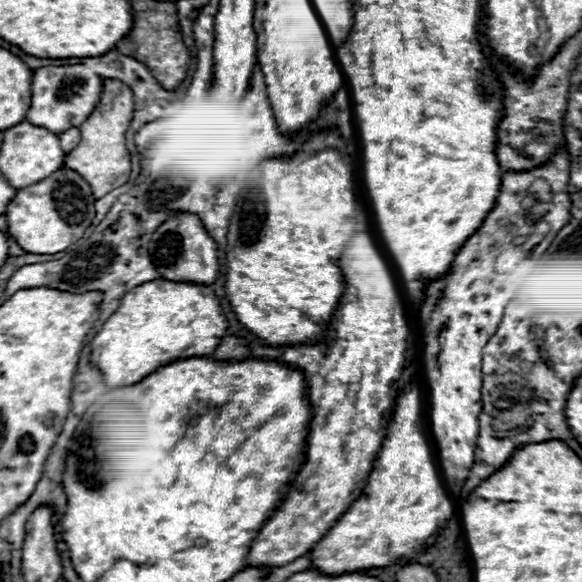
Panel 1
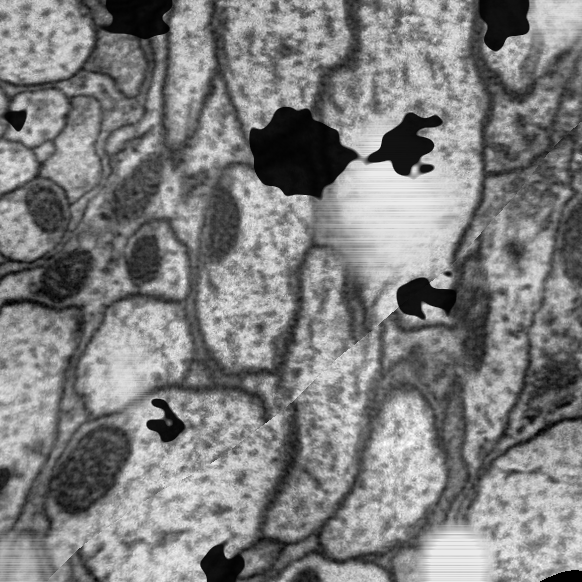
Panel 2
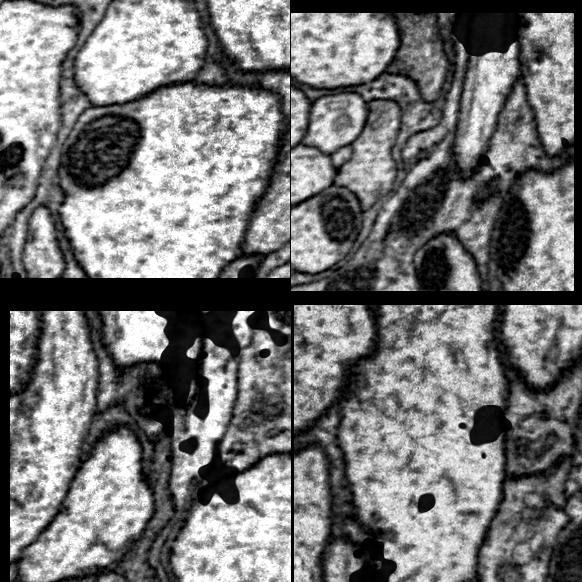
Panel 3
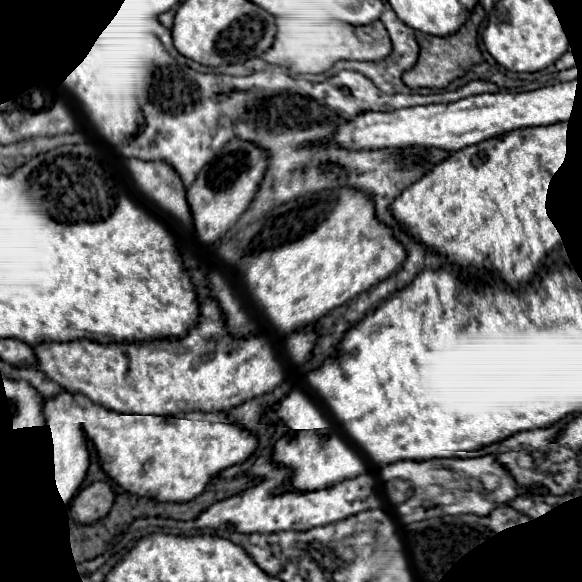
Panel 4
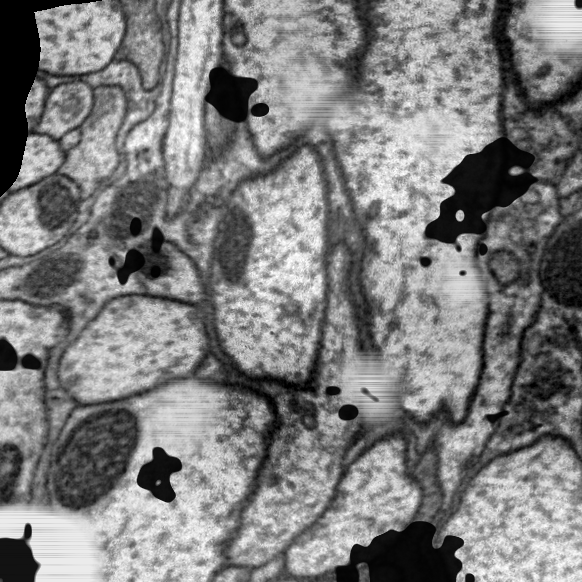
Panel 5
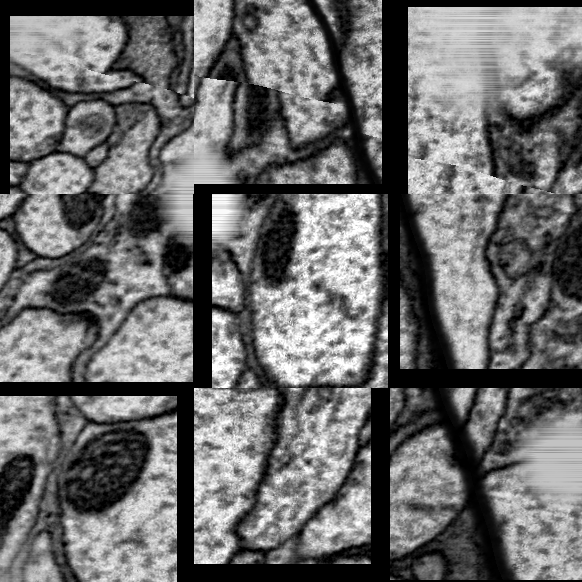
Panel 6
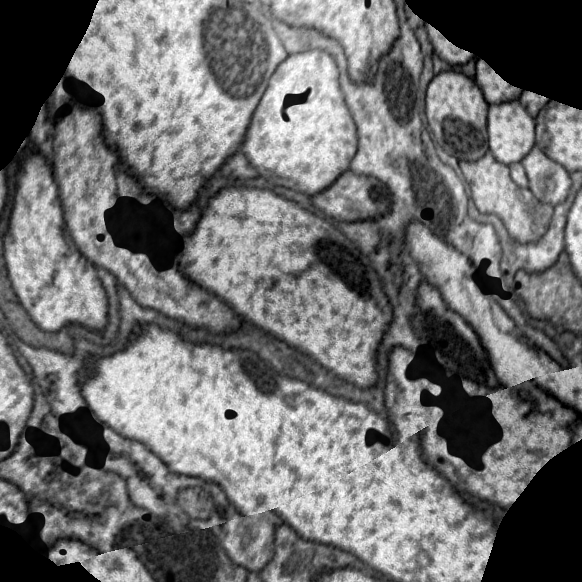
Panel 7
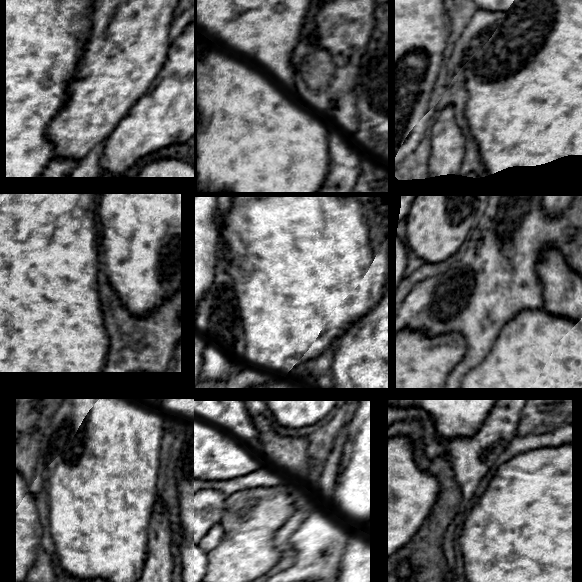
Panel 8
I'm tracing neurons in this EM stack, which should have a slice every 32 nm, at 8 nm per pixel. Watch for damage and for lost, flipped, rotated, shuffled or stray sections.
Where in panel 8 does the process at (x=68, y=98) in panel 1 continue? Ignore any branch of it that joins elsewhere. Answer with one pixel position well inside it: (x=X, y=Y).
(x=204, y=511)

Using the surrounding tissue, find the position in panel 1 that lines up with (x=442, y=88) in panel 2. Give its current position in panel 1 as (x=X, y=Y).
(x=444, y=74)

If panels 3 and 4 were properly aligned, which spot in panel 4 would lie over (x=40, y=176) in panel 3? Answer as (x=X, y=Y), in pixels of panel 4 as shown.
(x=27, y=140)

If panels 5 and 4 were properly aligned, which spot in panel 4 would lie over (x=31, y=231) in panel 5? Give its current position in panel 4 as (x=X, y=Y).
(x=201, y=35)

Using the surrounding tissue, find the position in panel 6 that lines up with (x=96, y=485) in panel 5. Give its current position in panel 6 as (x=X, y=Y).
(x=110, y=490)

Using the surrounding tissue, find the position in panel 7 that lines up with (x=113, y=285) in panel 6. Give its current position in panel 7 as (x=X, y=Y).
(x=383, y=122)

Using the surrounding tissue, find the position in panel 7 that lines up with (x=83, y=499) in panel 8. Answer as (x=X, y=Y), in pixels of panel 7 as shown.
(x=277, y=234)

